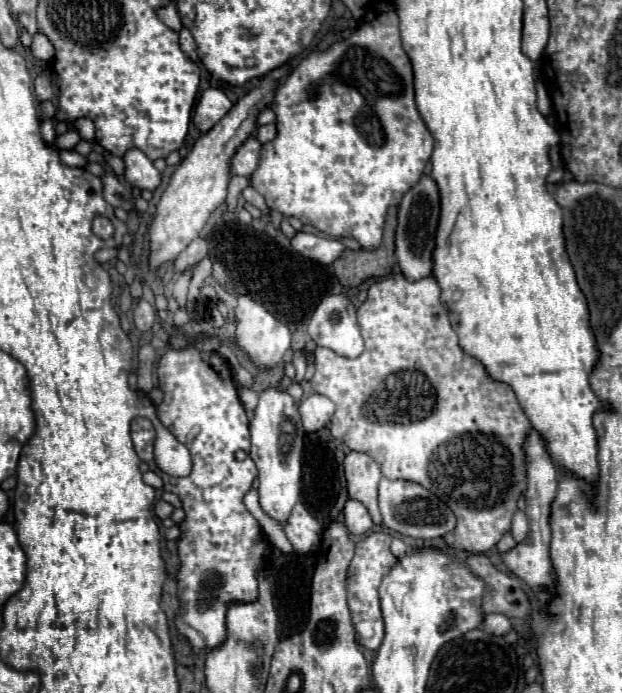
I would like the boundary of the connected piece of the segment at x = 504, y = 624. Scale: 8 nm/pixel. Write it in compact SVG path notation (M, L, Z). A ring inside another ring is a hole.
M487 615L483 629L487 633L491 633L491 635L507 635L513 627L511 627L509 617L503 617L503 615Z

